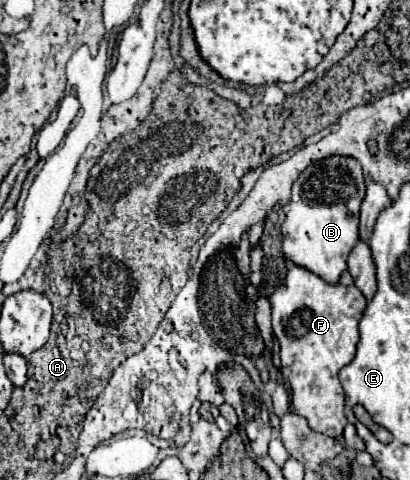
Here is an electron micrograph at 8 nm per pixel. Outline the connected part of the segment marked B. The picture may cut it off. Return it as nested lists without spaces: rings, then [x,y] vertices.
[[[330,156],[308,166],[292,186],[292,198],[286,208],[286,218],[282,222],[282,252],[286,260],[292,260],[296,266],[318,274],[328,284],[338,284],[340,274],[346,272],[346,258],[358,242],[358,216],[364,192],[366,184],[362,176],[362,166],[354,162],[354,158]]]

